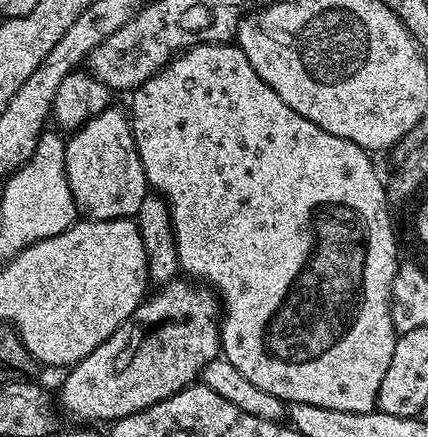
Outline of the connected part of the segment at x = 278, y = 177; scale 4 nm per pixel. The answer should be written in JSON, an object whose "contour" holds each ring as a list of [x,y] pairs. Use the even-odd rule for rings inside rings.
{"contour":[[[227,42],[192,46],[190,50],[166,64],[151,80],[132,91],[133,103],[127,106],[131,119],[133,138],[143,164],[145,181],[169,207],[173,221],[173,235],[177,245],[179,267],[190,279],[208,284],[219,295],[223,303],[221,324],[221,354],[251,384],[271,392],[280,402],[292,404],[315,404],[315,408],[335,408],[335,412],[372,414],[377,410],[379,384],[387,376],[391,356],[395,356],[398,333],[393,327],[389,311],[391,284],[399,265],[397,238],[393,235],[393,222],[389,219],[391,207],[385,197],[386,183],[373,171],[370,151],[343,140],[343,136],[331,136],[323,132],[319,124],[311,124],[299,116],[295,108],[287,108],[279,96],[251,68],[251,60],[240,46]]]}

